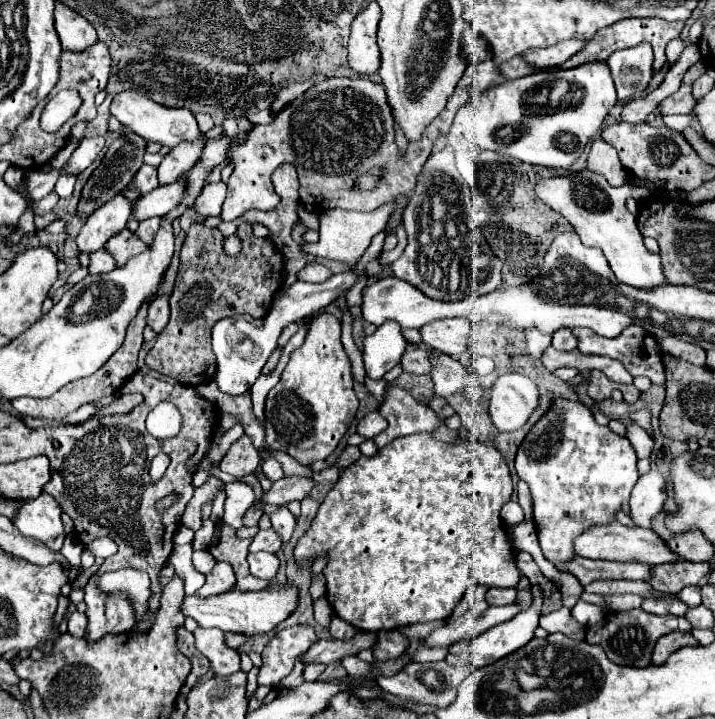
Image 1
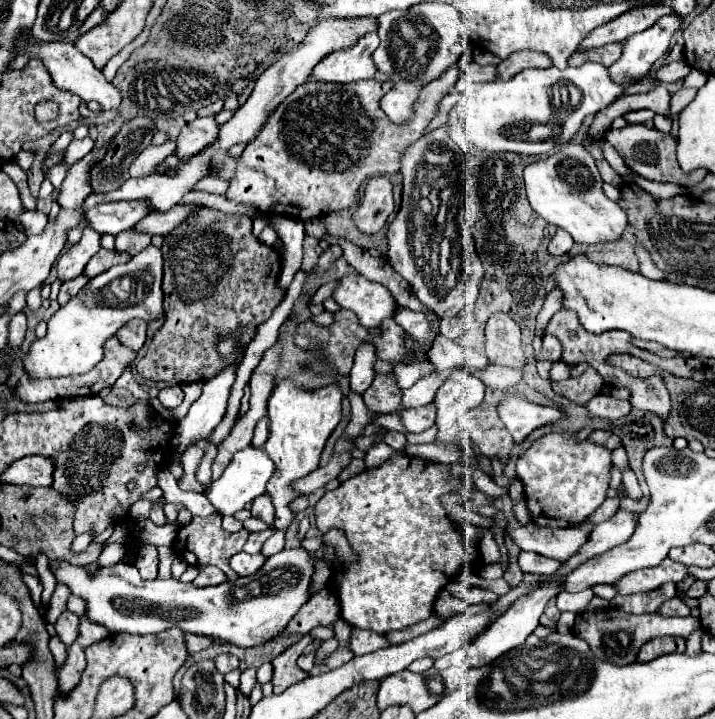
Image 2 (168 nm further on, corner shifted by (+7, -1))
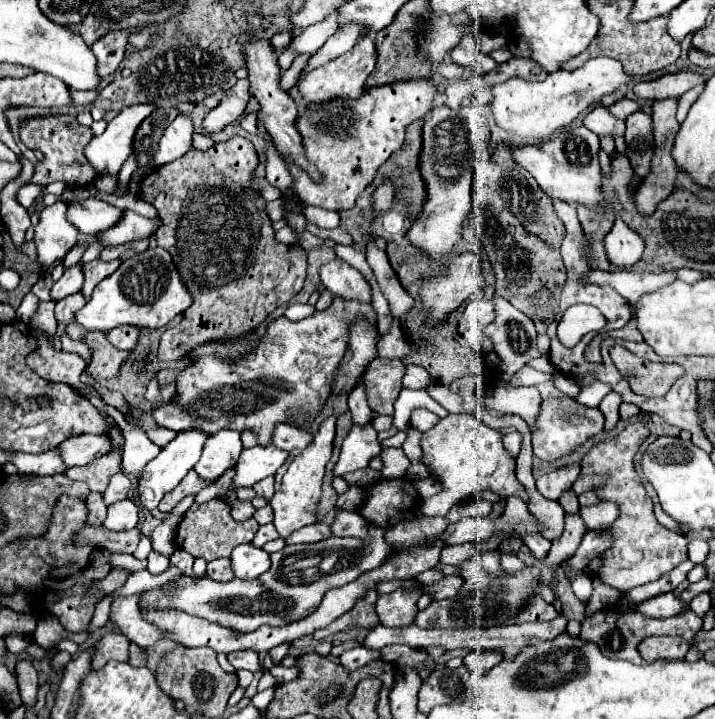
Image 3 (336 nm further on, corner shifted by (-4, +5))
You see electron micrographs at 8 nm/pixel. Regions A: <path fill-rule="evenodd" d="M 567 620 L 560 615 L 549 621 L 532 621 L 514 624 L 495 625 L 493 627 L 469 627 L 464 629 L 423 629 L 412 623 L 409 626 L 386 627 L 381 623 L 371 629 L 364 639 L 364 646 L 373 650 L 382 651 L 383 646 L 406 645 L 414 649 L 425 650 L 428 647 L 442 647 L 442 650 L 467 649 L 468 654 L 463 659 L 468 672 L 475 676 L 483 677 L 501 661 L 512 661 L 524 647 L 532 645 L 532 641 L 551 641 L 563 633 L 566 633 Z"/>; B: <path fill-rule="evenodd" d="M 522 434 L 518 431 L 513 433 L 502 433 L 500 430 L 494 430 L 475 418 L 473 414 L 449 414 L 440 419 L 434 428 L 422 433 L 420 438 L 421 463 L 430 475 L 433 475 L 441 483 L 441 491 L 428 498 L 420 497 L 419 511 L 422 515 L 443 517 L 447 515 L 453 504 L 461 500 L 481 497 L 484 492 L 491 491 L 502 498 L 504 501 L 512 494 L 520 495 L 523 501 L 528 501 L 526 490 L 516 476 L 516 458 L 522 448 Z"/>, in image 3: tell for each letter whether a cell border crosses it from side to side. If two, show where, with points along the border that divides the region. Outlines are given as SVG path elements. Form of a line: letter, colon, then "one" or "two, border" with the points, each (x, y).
A: two, border (469, 653), (471, 651), (495, 650), (501, 654), (502, 660)
B: two, border (504, 433), (501, 438), (502, 445), (515, 458)

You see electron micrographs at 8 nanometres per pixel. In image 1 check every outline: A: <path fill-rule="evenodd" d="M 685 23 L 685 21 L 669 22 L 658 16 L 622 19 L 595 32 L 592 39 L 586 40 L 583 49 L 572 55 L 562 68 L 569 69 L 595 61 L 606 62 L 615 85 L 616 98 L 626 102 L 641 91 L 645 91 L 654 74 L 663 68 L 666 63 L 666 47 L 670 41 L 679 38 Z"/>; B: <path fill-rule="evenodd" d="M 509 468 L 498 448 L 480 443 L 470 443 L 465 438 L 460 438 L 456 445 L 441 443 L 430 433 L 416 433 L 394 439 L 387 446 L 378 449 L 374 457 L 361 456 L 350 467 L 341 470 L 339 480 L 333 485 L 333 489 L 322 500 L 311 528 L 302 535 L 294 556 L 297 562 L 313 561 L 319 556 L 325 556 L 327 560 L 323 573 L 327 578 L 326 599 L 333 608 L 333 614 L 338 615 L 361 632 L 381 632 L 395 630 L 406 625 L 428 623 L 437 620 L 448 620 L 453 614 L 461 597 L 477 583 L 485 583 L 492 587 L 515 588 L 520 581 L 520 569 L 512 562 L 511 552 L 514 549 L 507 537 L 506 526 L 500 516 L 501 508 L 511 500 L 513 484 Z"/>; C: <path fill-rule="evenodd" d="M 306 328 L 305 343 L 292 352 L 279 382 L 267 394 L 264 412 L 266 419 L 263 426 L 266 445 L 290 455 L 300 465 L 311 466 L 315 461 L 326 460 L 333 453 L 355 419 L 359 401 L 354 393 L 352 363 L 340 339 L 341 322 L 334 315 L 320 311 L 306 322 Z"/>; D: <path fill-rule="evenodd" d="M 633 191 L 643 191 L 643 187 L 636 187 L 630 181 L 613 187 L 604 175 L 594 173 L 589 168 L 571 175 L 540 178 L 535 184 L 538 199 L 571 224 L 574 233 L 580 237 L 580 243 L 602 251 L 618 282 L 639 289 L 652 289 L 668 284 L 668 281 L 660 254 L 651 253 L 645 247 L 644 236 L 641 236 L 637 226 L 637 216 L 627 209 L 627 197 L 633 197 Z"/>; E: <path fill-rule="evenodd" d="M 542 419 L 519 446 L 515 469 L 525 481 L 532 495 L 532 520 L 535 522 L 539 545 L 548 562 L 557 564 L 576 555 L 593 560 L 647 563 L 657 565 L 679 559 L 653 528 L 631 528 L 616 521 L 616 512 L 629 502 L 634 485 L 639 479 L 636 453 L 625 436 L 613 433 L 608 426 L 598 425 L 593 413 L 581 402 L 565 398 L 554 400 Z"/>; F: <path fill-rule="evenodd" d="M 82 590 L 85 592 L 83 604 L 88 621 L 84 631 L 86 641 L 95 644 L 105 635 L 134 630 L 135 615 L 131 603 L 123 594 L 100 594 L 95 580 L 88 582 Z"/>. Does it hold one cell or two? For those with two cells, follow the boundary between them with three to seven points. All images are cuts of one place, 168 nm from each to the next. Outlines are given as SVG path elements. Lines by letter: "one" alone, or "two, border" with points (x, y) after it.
A: two, border (606, 61), (615, 50), (646, 41), (651, 46), (653, 52), (654, 73)
B: one
C: one
D: one
E: two, border (615, 520), (606, 524), (589, 526), (579, 534), (571, 544), (571, 549), (576, 554)
F: one

